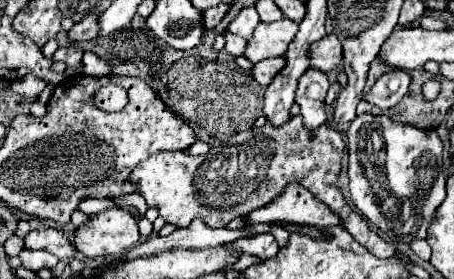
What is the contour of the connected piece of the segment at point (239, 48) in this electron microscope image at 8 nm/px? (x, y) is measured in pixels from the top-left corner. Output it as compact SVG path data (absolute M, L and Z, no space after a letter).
M224 31L224 33L222 33L222 37L226 39L224 49L226 49L230 55L238 57L238 55L242 55L242 53L244 53L246 39L242 39L242 37L238 37L238 35L230 35L230 31Z

